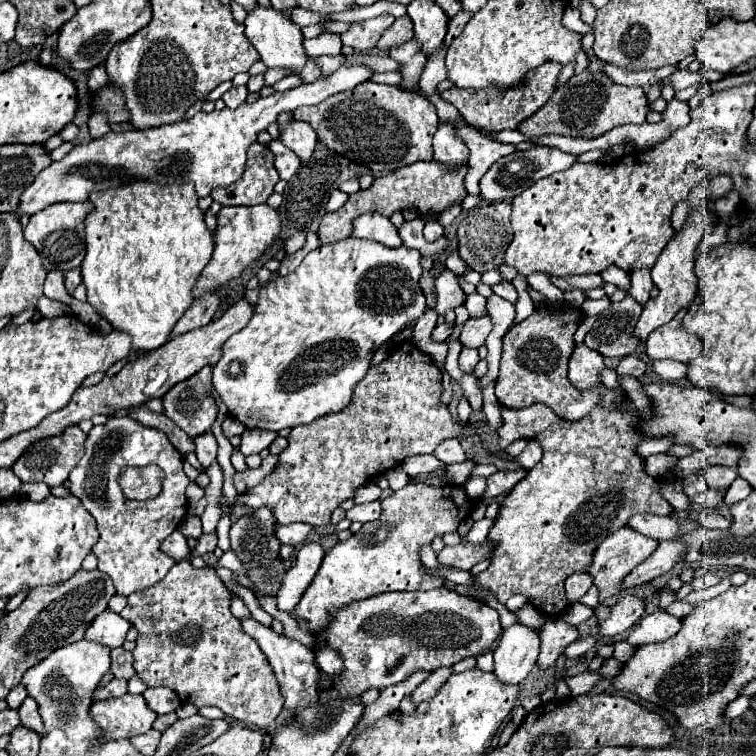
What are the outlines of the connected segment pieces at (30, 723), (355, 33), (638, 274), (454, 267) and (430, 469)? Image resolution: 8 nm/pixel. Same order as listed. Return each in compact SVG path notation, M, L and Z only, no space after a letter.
M26 697L24 703L22 703L22 707L18 711L20 711L22 725L26 725L28 729L32 729L40 737L44 737L44 725L42 725L42 717L38 713L38 703L32 697Z
M380 15L366 21L354 21L350 27L340 35L342 43L356 49L356 51L368 51L374 49L382 31L394 23L392 15Z
M640 269L640 271L632 271L630 273L632 279L632 287L630 287L630 295L644 305L650 299L650 289L654 287L652 277L650 277L650 269Z
M452 251L448 257L446 257L446 267L450 269L450 271L454 271L454 273L466 273L466 265L464 265L464 261L458 257L458 253L456 251Z
M412 455L412 457L404 459L404 463L400 467L410 477L418 477L418 475L424 475L424 473L434 473L436 469L442 467L442 463L434 455Z

